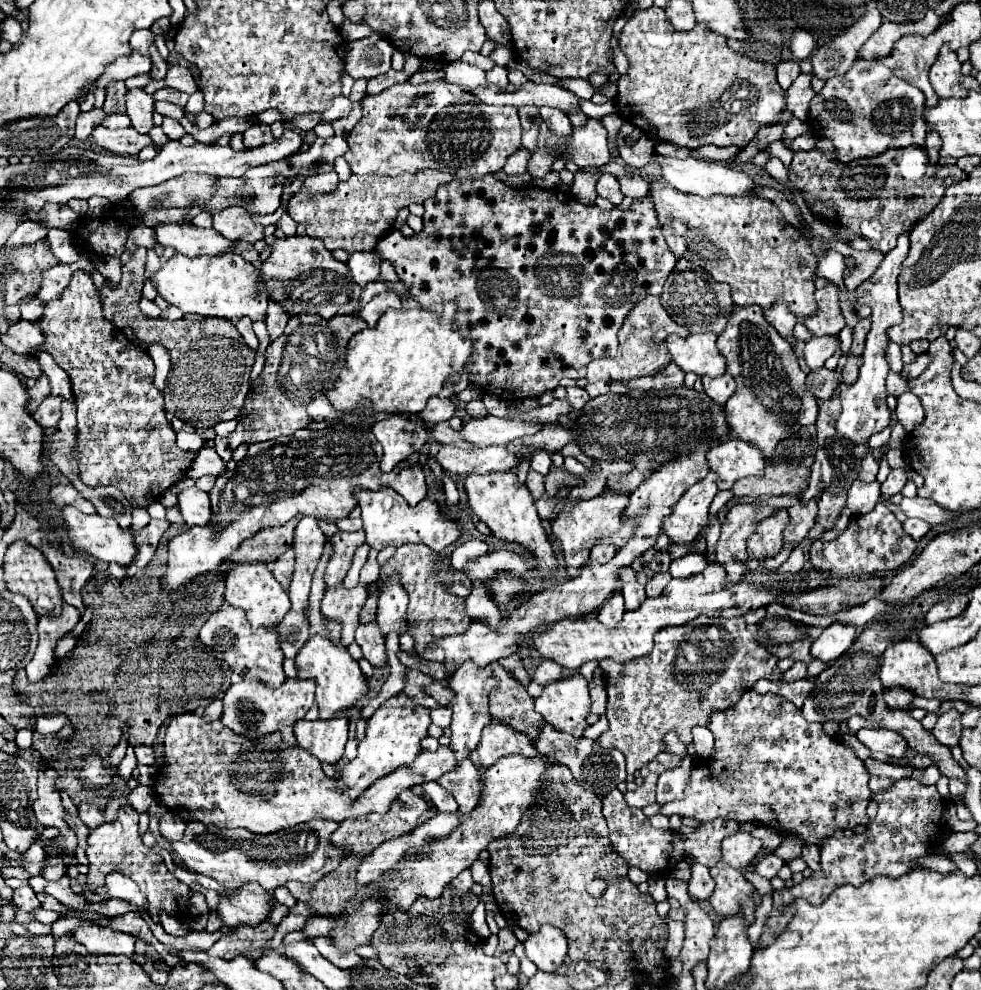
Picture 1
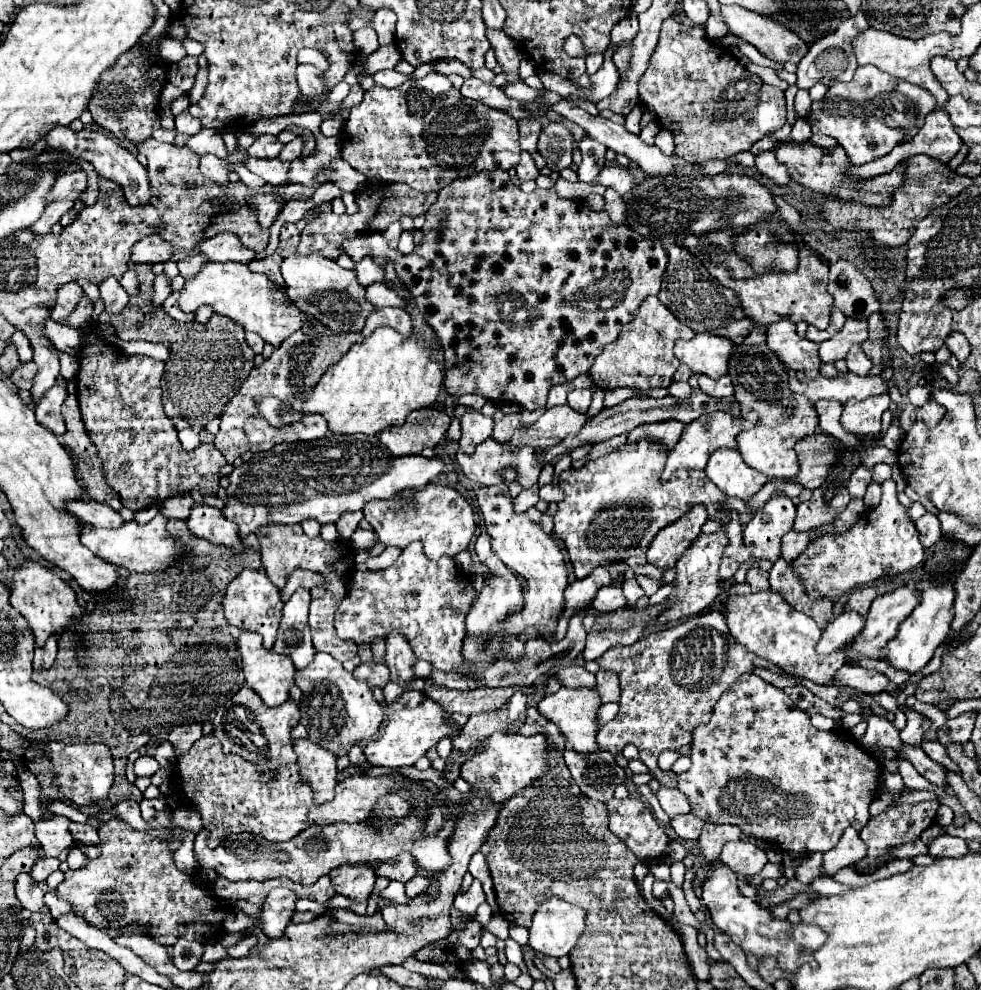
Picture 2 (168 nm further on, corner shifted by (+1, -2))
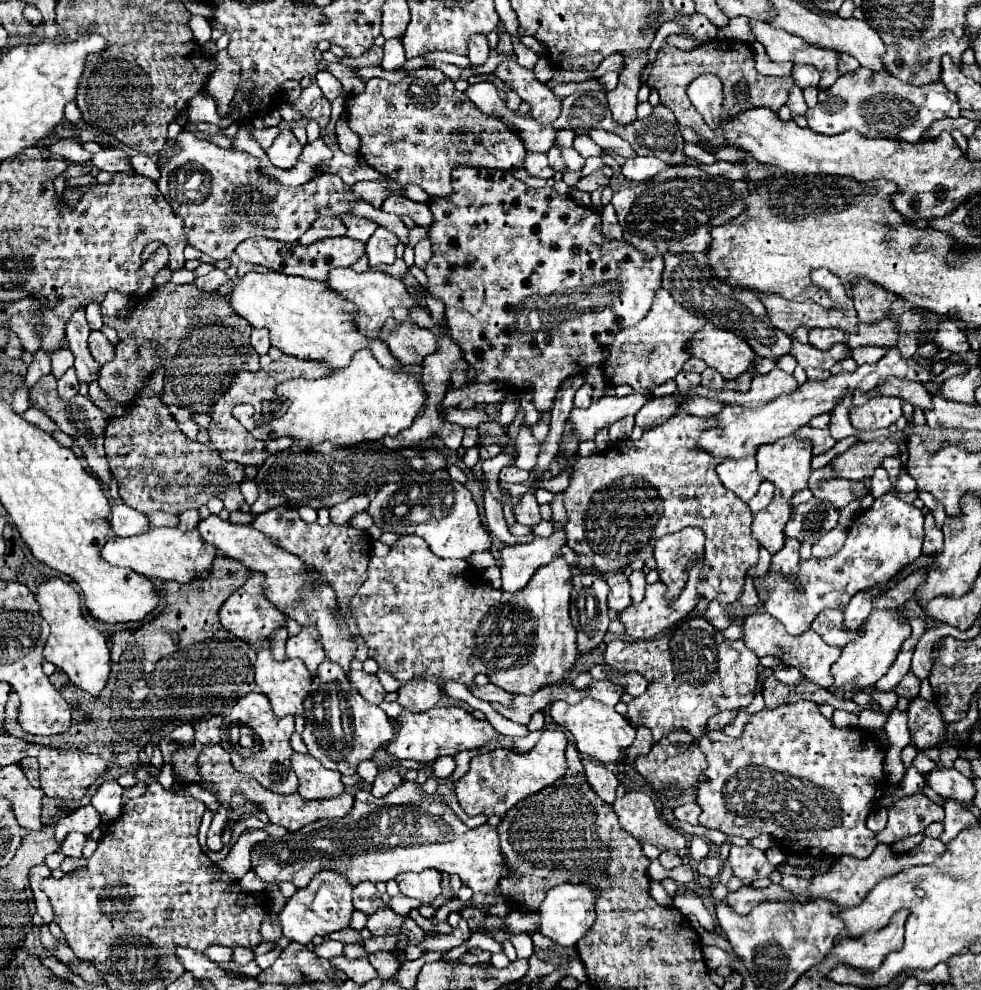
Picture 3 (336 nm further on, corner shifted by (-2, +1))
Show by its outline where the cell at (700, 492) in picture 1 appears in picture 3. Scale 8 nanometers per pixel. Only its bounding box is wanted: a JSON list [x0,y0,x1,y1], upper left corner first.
[654,527,704,599]

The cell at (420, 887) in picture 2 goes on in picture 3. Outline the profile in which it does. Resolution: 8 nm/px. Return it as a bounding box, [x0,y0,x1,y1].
[396,871,440,903]

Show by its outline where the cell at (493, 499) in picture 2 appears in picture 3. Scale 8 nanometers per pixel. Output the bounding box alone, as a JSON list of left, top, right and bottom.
[350,535,578,695]

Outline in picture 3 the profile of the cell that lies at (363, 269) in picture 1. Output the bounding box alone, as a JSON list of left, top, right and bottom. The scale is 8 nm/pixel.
[366,227,398,267]

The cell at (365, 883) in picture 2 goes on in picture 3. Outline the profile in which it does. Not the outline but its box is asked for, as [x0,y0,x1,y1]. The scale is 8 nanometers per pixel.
[278,869,354,945]

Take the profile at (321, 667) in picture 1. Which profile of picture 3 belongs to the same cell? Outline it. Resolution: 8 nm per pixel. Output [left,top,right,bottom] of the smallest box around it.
[302,659,394,775]

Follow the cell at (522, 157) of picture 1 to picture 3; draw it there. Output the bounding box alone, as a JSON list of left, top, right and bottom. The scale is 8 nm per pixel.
[524,153,554,179]

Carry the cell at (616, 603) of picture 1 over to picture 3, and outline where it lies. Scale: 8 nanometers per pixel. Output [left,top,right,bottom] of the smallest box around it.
[606,573,632,611]

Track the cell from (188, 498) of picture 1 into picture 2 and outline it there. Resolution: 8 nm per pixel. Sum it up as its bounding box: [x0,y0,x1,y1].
[187,504,249,552]

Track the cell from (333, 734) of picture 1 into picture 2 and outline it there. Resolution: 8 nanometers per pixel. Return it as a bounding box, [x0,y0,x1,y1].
[293,740,337,804]

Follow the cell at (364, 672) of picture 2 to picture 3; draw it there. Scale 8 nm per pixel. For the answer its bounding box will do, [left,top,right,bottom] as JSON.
[348,671,386,705]

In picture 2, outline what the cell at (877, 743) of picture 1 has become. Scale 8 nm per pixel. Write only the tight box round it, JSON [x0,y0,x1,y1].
[899,744,947,788]

